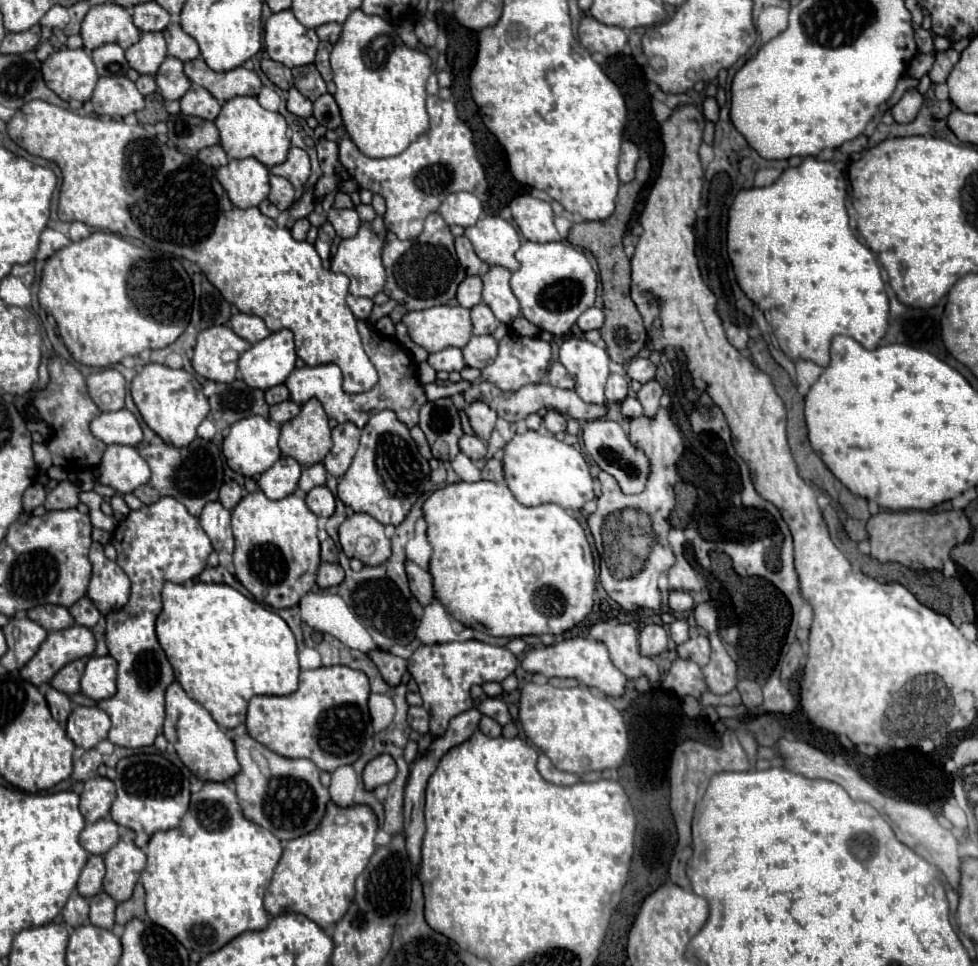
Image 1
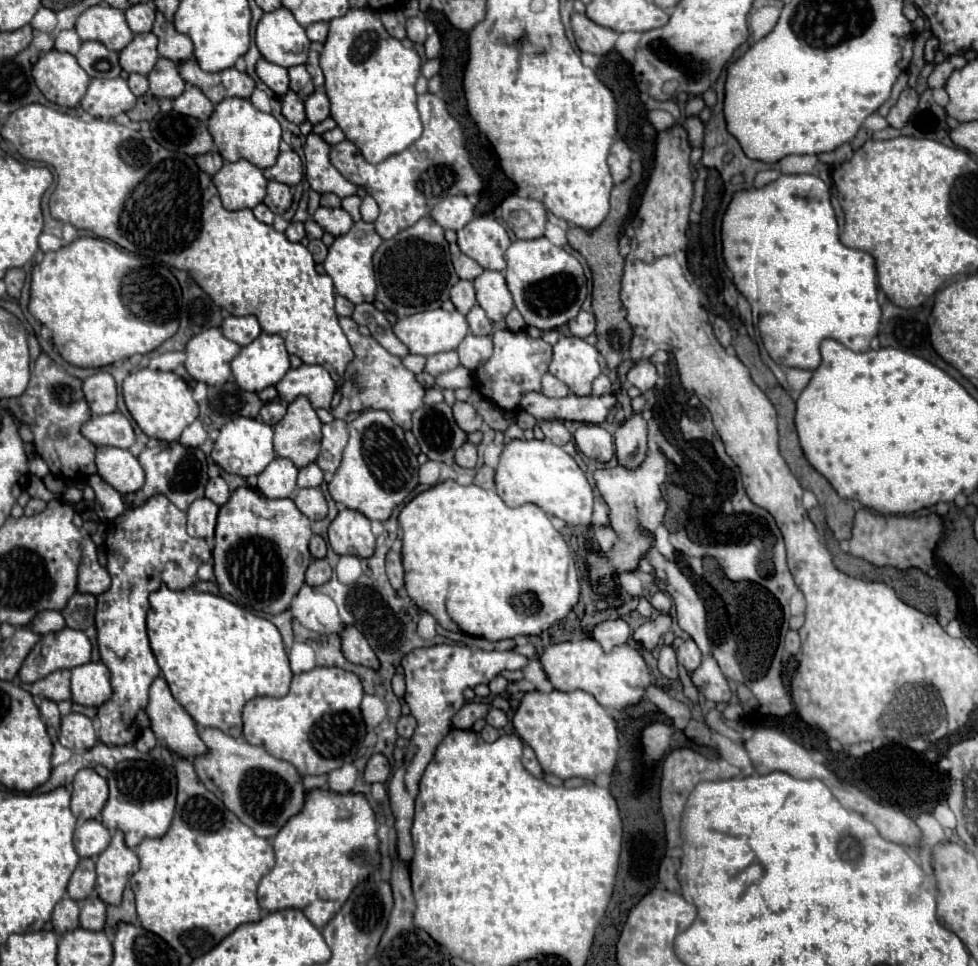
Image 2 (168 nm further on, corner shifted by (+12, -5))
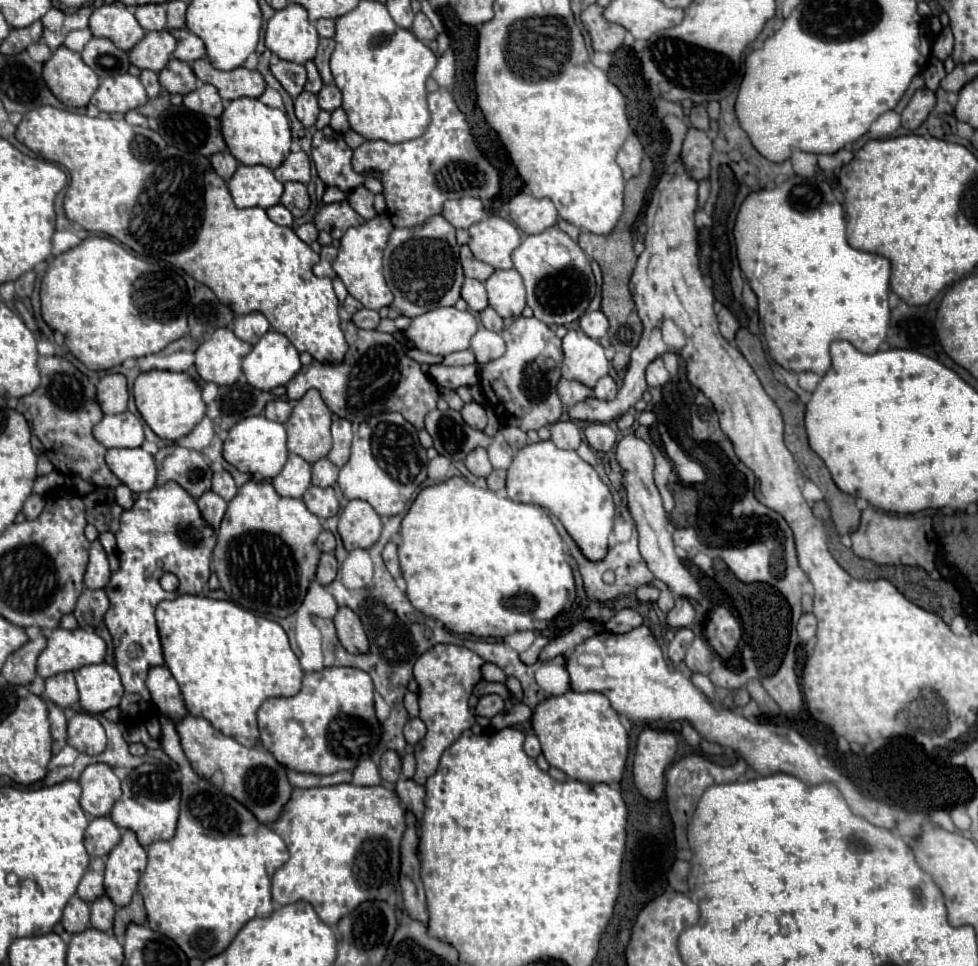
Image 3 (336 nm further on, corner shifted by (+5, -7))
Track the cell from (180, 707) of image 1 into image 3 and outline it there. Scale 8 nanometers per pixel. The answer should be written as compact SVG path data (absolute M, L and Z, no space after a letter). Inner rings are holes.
M154 666L148 672L146 686L152 694L152 702L158 706L158 710L166 716L170 716L174 722L178 722L182 716L186 716L184 700L178 688L178 682L170 674L166 666Z

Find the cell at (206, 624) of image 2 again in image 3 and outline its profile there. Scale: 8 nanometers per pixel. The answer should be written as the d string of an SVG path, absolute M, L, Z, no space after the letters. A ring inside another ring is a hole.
M182 594L176 600L160 602L156 608L156 620L164 650L164 662L182 690L186 710L192 716L206 718L224 736L238 740L242 746L258 746L260 732L256 712L260 704L272 696L298 694L304 676L298 656L292 652L284 628L272 620L266 620L236 606L234 602L214 600L202 594L198 596Z

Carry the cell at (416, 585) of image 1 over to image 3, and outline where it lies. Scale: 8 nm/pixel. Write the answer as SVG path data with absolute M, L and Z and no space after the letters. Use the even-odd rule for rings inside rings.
M388 542L382 550L382 558L384 558L384 564L388 568L388 572L394 576L394 578L400 578L400 566L398 566L398 552L396 552L396 544L394 542Z

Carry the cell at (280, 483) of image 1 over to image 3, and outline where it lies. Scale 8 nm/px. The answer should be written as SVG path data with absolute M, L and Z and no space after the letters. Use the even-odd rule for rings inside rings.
M290 454L282 472L276 478L272 478L272 484L280 496L302 498L302 494L312 484L310 480L312 480L312 466L304 458Z

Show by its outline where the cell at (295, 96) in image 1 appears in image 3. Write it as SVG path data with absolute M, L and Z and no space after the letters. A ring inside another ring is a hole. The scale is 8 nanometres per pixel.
M302 92L302 94L294 100L294 108L296 108L298 120L300 120L306 128L310 128L310 126L316 124L316 118L318 118L318 112L320 112L316 94L312 94L312 92Z

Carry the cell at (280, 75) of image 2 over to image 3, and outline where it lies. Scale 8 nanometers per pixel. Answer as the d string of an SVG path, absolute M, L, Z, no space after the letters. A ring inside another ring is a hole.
M280 60L278 64L272 66L272 72L280 80L282 88L292 98L296 98L304 90L304 84L306 84L306 68L302 64L288 62L288 60Z

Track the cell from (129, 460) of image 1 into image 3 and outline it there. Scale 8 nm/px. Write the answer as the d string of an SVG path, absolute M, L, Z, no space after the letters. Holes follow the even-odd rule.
M112 448L106 452L106 464L136 494L156 486L154 456L142 448Z

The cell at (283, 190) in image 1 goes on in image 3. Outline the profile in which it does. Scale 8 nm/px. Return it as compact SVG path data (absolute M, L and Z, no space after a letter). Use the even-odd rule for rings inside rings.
M286 182L280 204L286 206L294 214L294 218L302 218L310 208L310 196L306 192L306 186L302 182Z

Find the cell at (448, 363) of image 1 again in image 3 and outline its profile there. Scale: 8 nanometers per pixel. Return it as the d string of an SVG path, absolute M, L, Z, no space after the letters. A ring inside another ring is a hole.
M462 350L462 352L448 354L448 356L444 358L444 364L446 364L446 366L464 366L464 364L476 364L476 356L474 356L474 352L470 352L470 350Z

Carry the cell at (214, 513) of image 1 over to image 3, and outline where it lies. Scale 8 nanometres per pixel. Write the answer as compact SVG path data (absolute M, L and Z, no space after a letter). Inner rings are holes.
M204 492L200 498L198 498L198 508L200 508L200 512L202 512L202 516L204 516L204 520L214 528L214 530L218 530L218 526L220 526L220 520L222 520L222 516L224 516L224 512L226 512L226 500L222 500L222 496L218 496L216 492Z

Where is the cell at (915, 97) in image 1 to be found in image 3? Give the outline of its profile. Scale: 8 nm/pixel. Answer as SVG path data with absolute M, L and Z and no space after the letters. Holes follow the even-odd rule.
M928 88L916 90L914 98L910 100L910 104L902 112L902 122L904 122L902 126L906 130L916 130L928 118L934 104L936 104L936 94L932 90L928 90Z

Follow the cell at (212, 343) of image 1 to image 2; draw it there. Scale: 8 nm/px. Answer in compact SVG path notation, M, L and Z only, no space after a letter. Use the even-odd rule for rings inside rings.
M207 328L187 342L185 368L197 382L223 386L231 374L229 362L239 350L241 346L227 340L219 328Z

